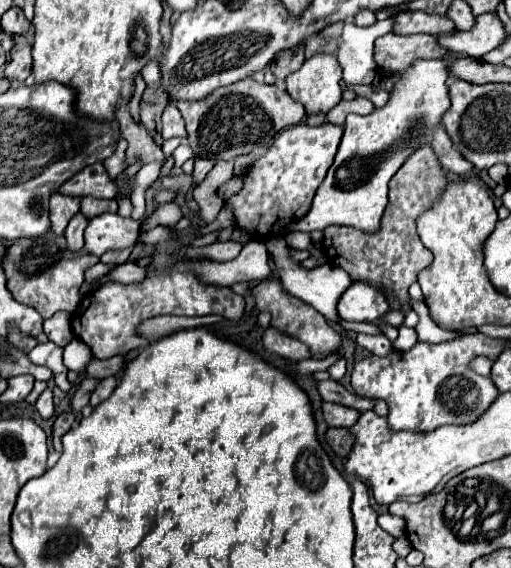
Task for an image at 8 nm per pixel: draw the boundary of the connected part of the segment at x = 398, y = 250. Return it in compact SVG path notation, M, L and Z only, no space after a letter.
M423 146L401 166L401 170L389 182L389 204L381 216L377 232L363 232L353 226L331 224L323 230L323 252L331 264L341 266L353 274L357 282L389 288L403 304L403 312L409 312L409 286L417 282L417 274L433 262L433 254L423 246L415 230L415 220L425 212L441 190L447 186L447 176L431 146Z

